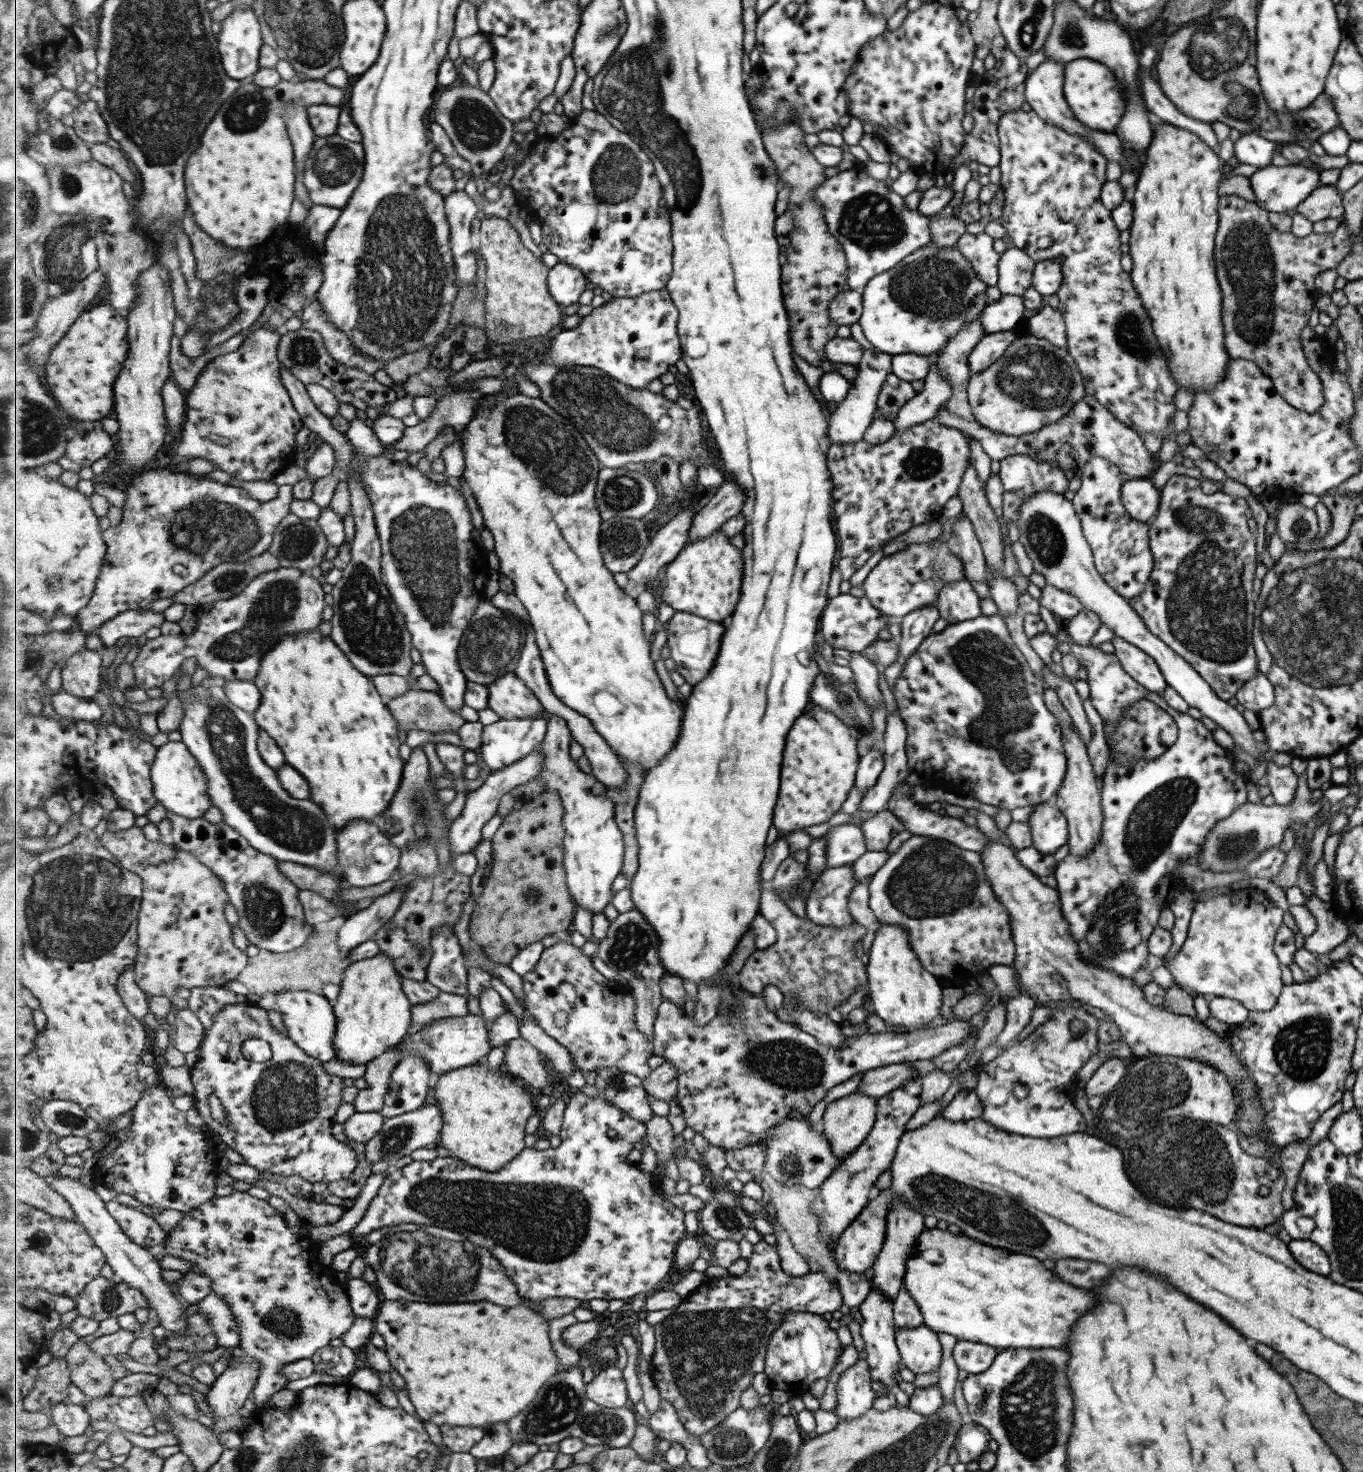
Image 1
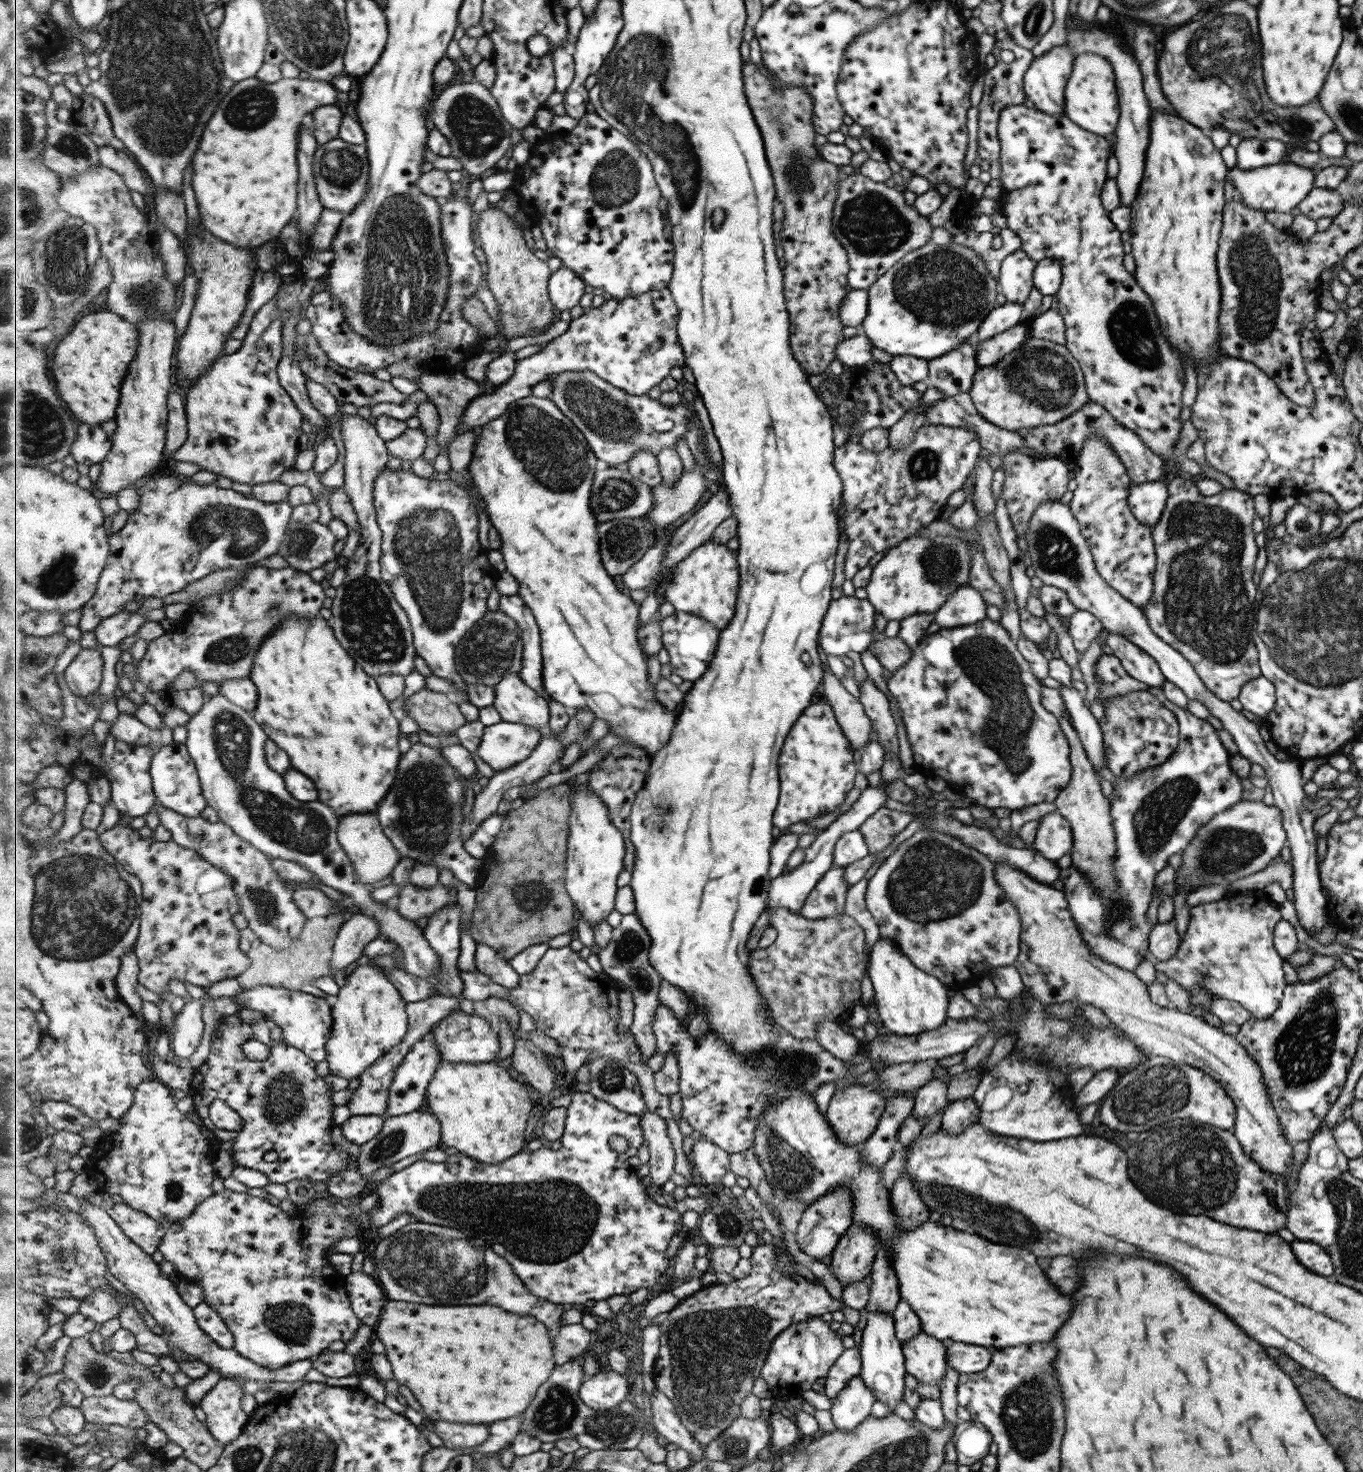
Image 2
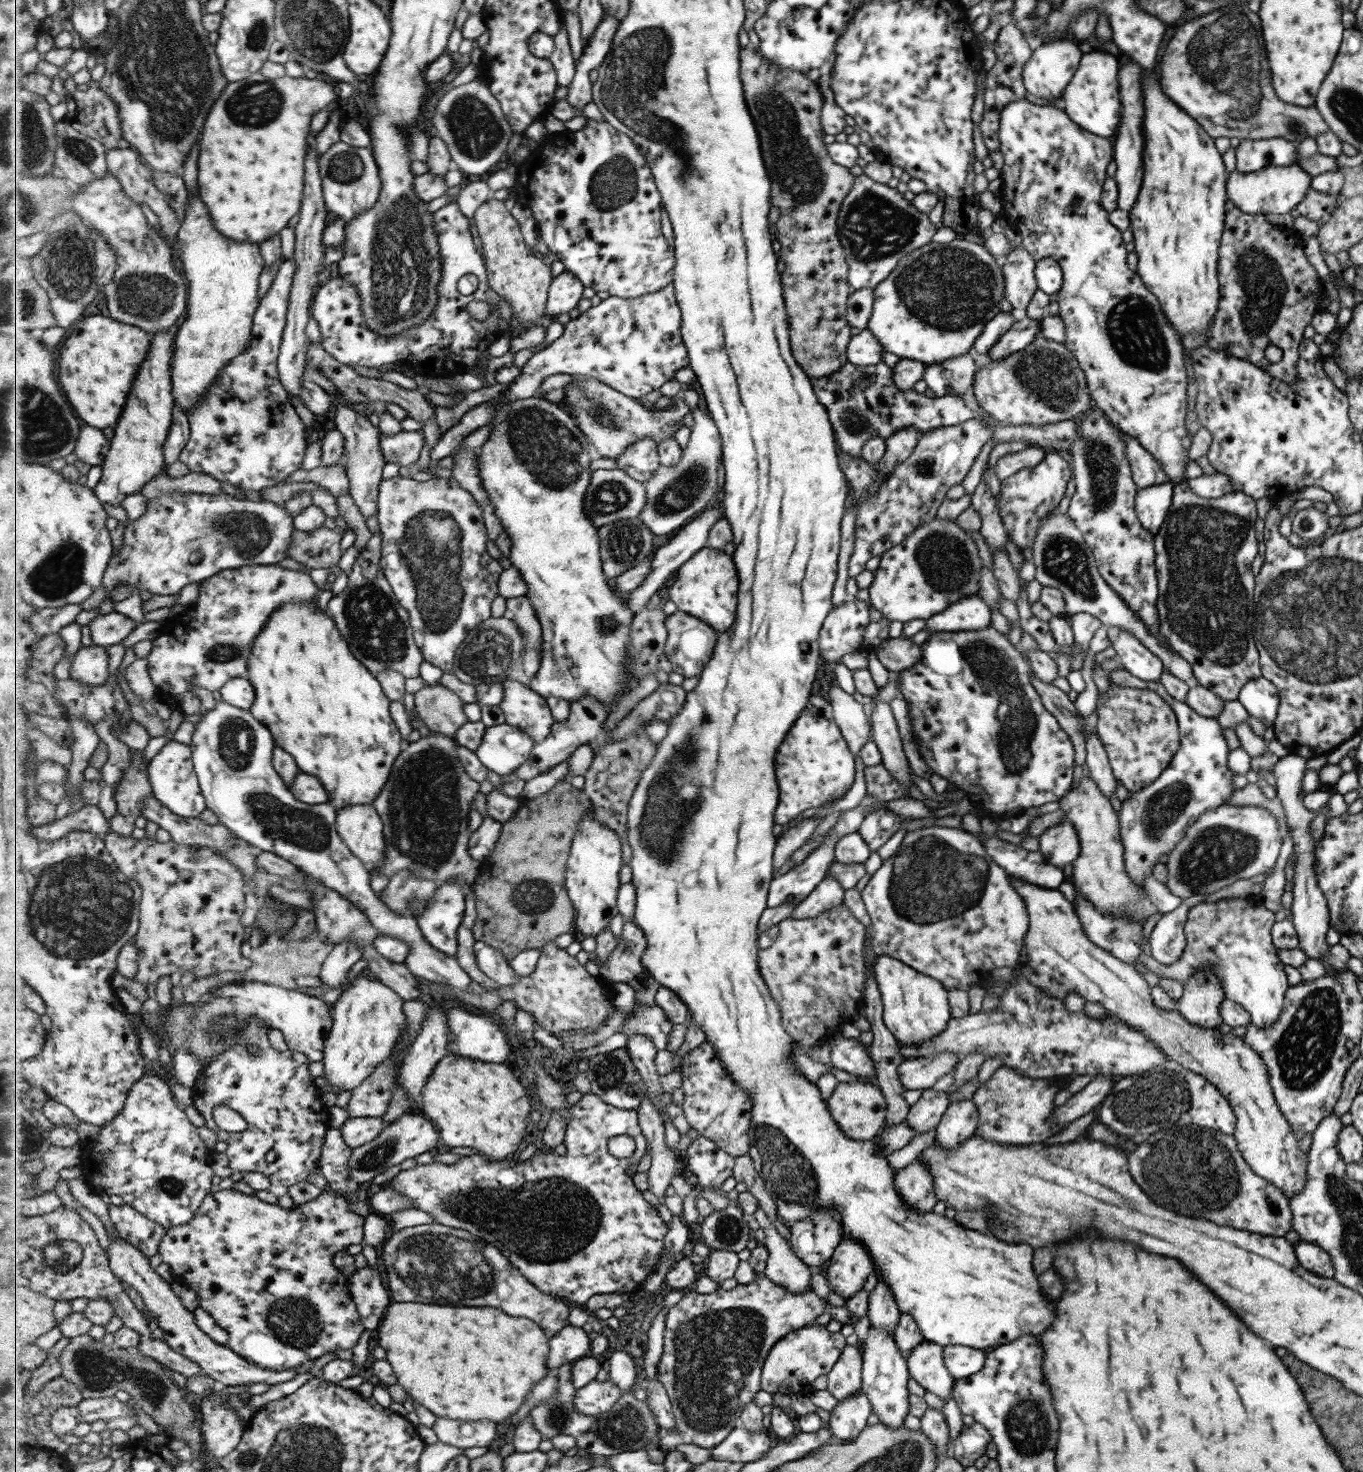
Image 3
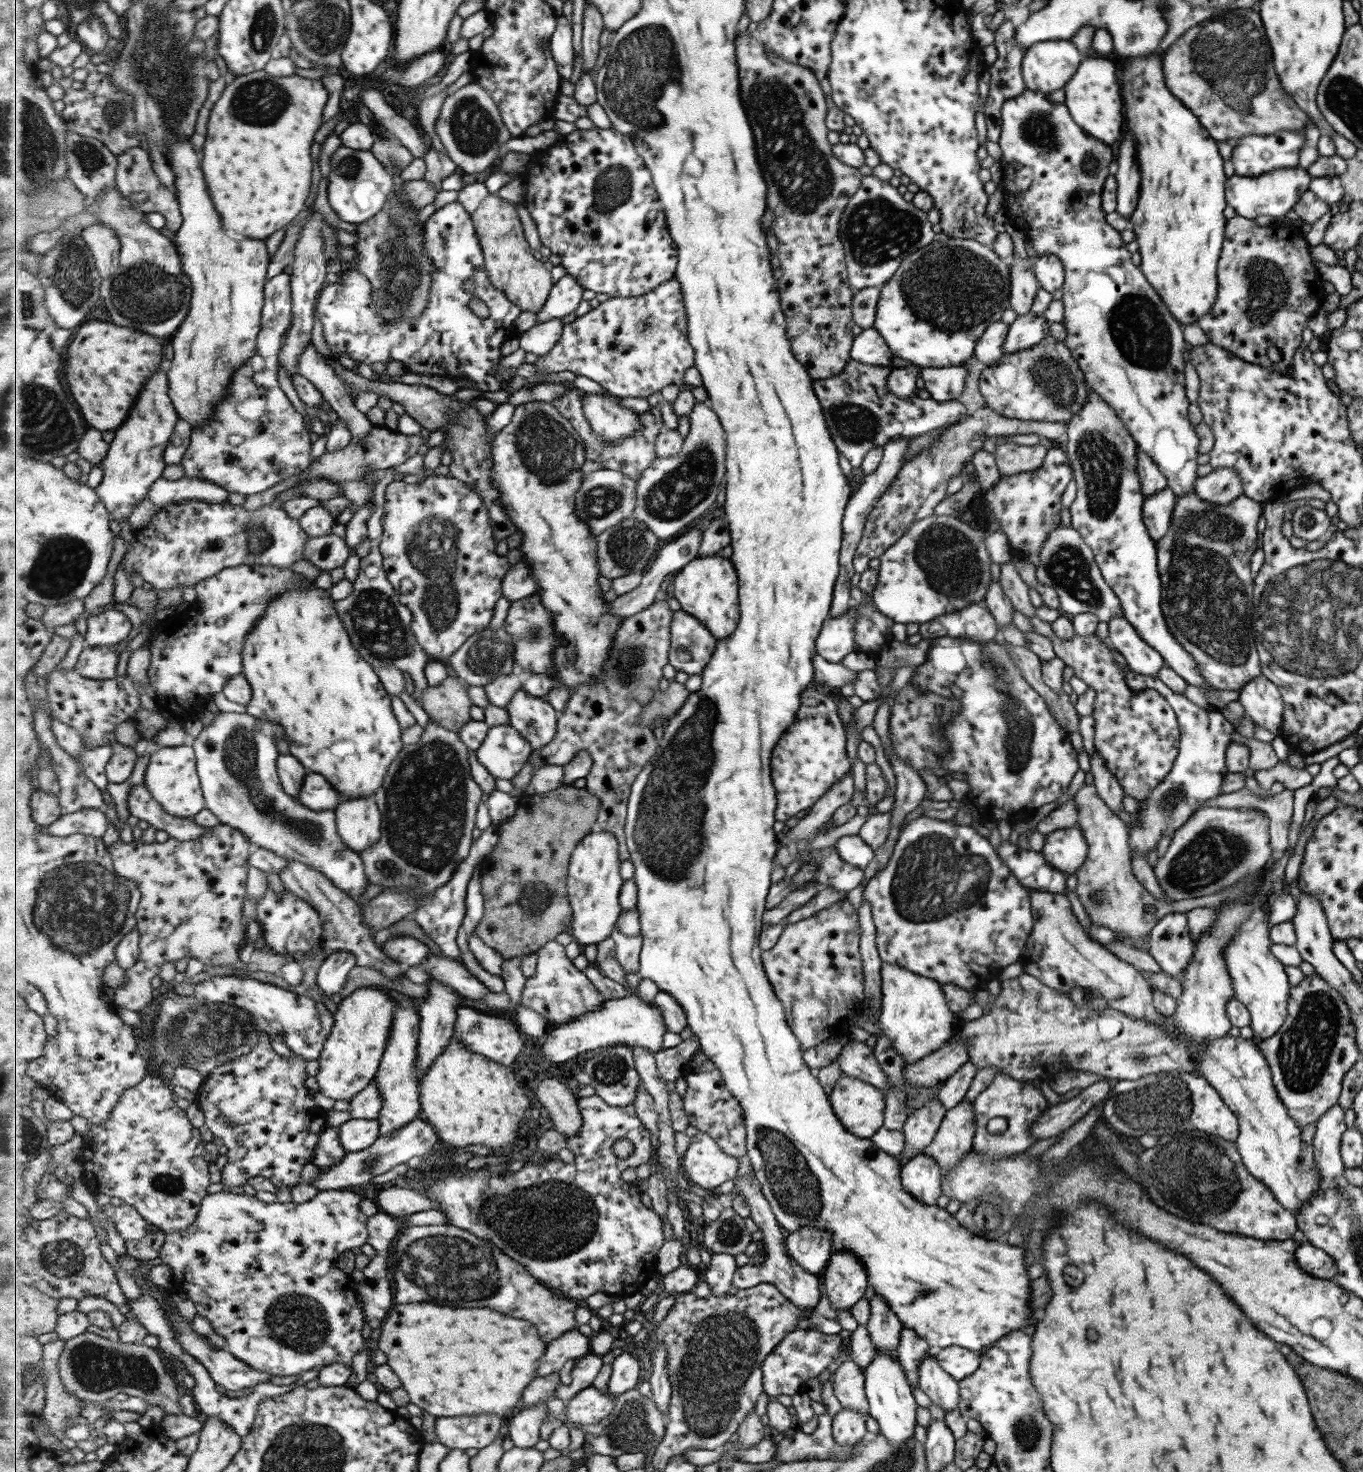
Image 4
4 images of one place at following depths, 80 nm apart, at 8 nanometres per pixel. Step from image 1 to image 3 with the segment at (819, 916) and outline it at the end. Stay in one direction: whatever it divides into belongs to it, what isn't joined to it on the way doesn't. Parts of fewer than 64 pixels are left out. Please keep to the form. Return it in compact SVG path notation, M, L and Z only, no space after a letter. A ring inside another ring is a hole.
M827 874L799 904L794 906L790 917L795 920L815 918L841 903L843 897L844 890L841 885L833 875Z

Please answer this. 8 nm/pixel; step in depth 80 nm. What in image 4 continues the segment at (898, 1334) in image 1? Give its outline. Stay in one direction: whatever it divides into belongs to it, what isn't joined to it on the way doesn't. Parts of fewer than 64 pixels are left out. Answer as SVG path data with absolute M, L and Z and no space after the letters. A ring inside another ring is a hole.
M930 1349L917 1365L916 1382L918 1387L933 1402L948 1411L957 1409L958 1384L939 1365L935 1356L935 1349Z

